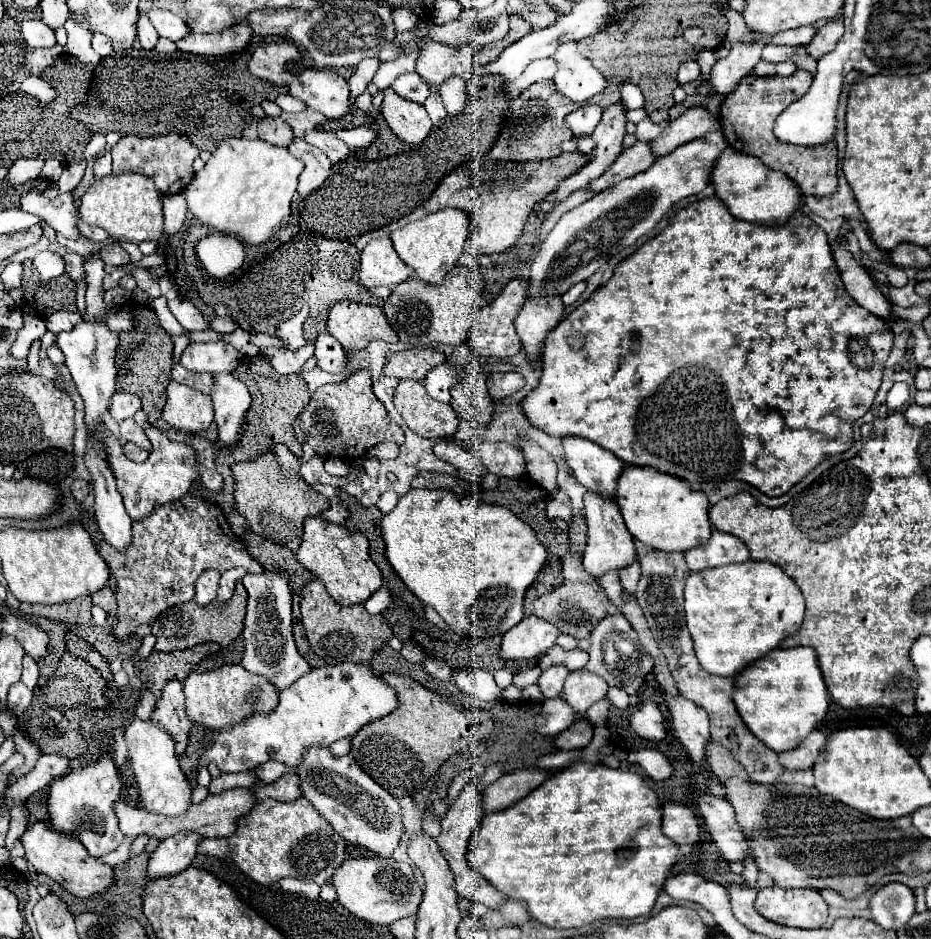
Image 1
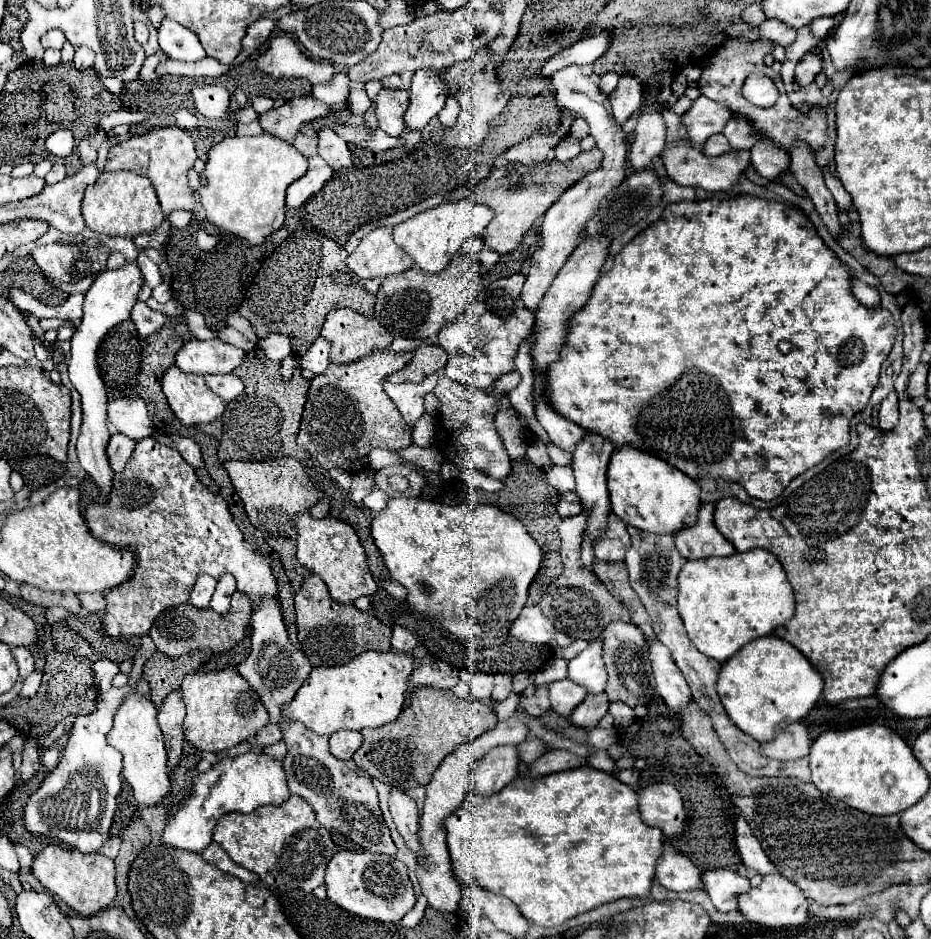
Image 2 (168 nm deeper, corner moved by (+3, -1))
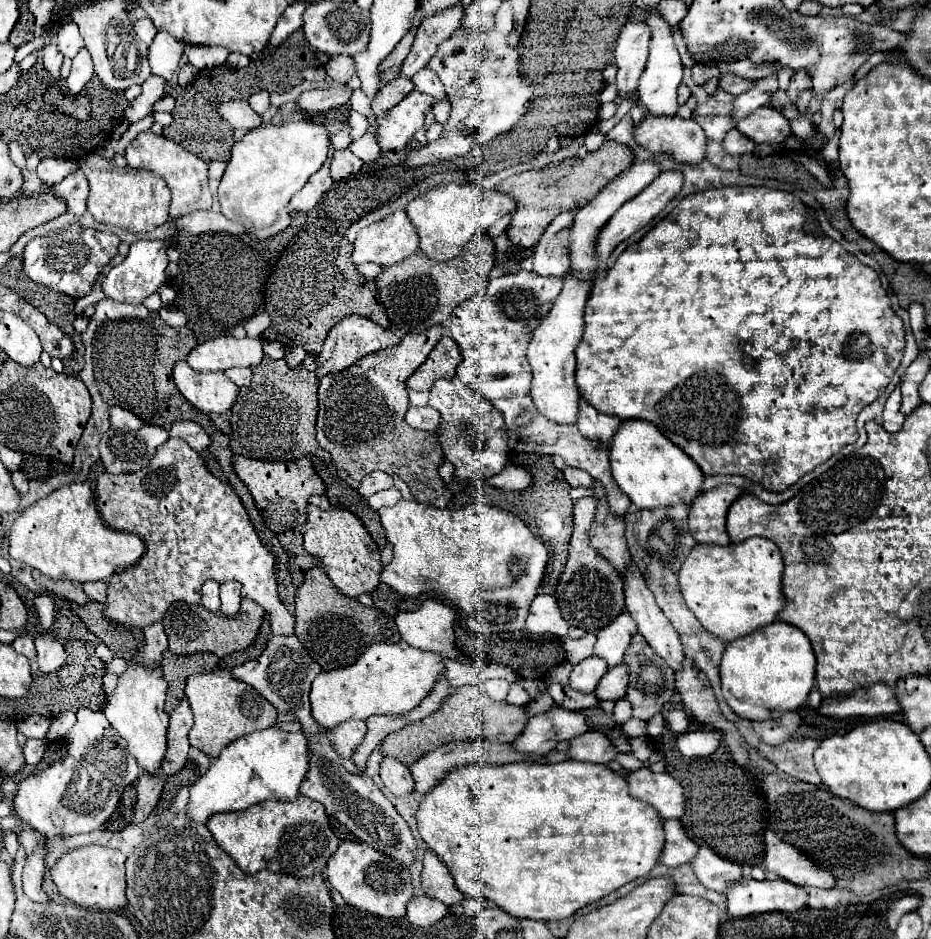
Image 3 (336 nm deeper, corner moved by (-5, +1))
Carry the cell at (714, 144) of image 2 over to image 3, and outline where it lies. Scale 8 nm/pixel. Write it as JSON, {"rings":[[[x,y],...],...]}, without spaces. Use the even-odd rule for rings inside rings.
{"rings":[[[737,129],[727,133],[727,137],[723,141],[723,147],[729,155],[743,155],[743,153],[753,153],[755,151],[755,143],[749,137],[745,137],[743,133],[739,133]]]}

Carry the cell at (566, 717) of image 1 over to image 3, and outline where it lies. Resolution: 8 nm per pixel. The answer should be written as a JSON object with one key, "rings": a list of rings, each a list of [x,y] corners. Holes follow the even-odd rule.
{"rings":[[[591,655],[587,659],[583,659],[581,663],[577,663],[573,667],[573,673],[571,673],[571,679],[569,679],[569,685],[573,689],[579,689],[579,691],[595,691],[599,679],[605,675],[607,671],[607,663],[605,659],[599,659],[597,655]]]}

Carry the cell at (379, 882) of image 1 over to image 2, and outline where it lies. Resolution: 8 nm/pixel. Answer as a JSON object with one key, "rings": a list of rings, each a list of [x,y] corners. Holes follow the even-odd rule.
{"rings":[[[367,851],[335,853],[325,871],[325,887],[327,887],[327,897],[341,909],[383,923],[399,923],[403,915],[411,911],[417,901],[417,895],[407,875],[407,865],[391,855],[375,855]]]}

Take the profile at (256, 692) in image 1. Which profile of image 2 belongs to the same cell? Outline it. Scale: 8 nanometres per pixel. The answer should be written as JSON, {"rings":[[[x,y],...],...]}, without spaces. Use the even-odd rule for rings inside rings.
{"rings":[[[237,669],[193,673],[183,677],[181,699],[187,705],[185,737],[201,751],[223,751],[253,737],[269,723],[269,713],[261,703],[257,691],[239,675]]]}

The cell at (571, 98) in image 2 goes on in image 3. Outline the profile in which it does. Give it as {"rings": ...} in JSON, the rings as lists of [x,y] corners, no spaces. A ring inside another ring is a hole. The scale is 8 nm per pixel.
{"rings":[[[567,211],[551,221],[533,251],[533,271],[543,277],[563,277],[567,273],[567,243],[575,211]]]}

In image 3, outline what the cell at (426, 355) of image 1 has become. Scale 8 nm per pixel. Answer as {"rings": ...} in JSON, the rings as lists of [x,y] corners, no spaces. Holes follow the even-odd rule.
{"rings":[[[445,335],[429,353],[427,361],[409,377],[407,387],[415,391],[429,391],[437,379],[455,377],[455,369],[459,363],[461,363],[459,347],[449,335]]]}

